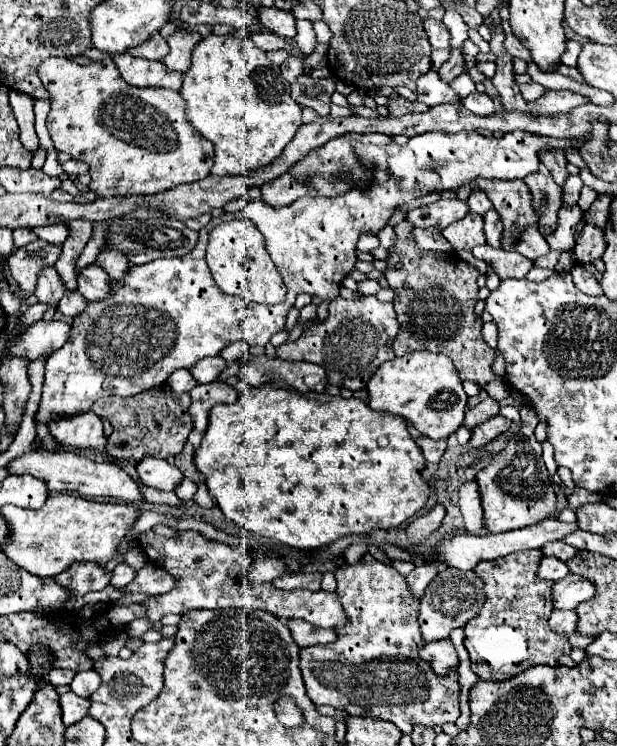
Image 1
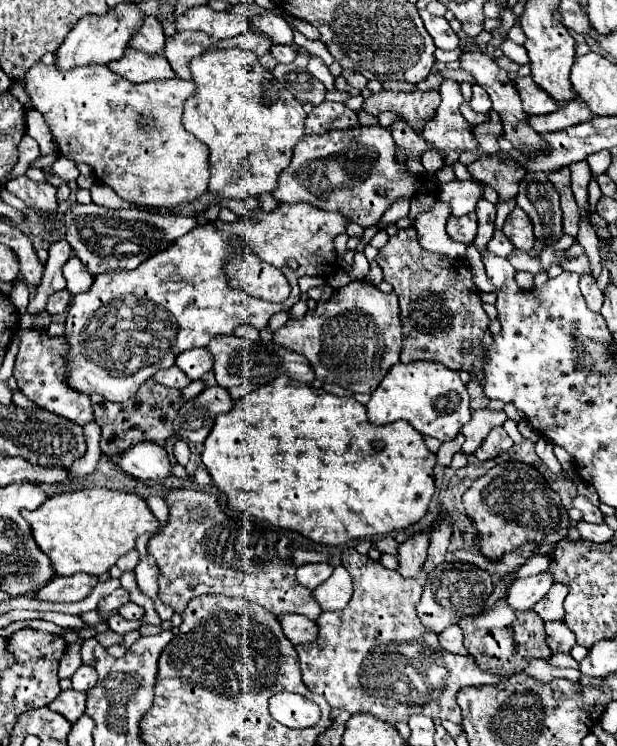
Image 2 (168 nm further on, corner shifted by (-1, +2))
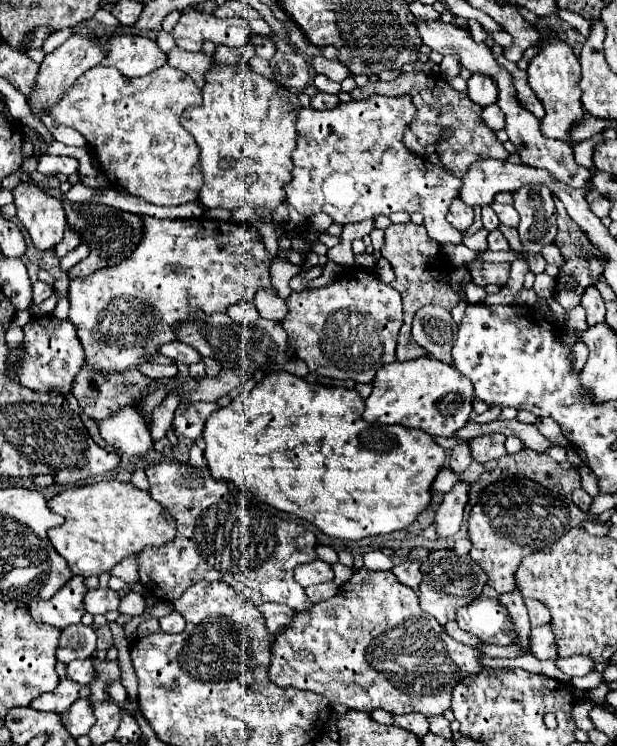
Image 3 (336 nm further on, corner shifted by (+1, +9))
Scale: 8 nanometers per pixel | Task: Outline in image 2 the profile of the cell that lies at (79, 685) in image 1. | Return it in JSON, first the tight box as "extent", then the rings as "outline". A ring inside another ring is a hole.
{"extent":[71,666,97,692],"outline":[[[79,666],[75,670],[75,674],[71,676],[71,682],[73,682],[73,688],[75,690],[81,690],[81,692],[87,692],[89,688],[95,686],[97,682],[97,670],[93,666]]]}

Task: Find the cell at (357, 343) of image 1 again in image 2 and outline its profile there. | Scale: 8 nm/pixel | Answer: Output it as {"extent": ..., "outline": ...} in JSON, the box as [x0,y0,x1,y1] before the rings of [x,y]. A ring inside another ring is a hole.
{"extent":[273,280,403,394],"outline":[[[363,280],[349,282],[301,320],[289,320],[273,332],[273,340],[291,352],[303,354],[313,366],[317,380],[371,394],[389,368],[399,362],[403,336],[397,294],[383,294]]]}

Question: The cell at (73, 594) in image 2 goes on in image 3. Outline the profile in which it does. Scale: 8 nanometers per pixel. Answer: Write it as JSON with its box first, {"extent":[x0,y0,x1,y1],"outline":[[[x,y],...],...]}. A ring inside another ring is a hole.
{"extent":[29,577,87,629],"outline":[[[73,577],[51,601],[33,599],[29,603],[29,613],[33,621],[47,623],[57,629],[65,629],[69,625],[75,625],[85,615],[83,609],[83,595],[87,593],[83,585],[83,577]]]}

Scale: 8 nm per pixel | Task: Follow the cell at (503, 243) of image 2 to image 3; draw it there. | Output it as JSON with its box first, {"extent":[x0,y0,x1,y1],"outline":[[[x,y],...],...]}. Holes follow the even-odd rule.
{"extent":[487,229,509,251],"outline":[[[495,229],[495,231],[491,231],[489,237],[487,237],[487,247],[489,247],[491,251],[507,251],[507,249],[509,249],[509,243],[507,243],[507,239],[503,237],[503,233],[501,233],[499,229]]]}

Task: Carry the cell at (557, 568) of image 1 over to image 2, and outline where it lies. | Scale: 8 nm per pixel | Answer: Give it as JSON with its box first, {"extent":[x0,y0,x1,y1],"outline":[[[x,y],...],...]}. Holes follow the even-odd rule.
{"extent":[507,570,553,610],"outline":[[[549,570],[529,578],[517,578],[507,592],[507,602],[515,610],[529,610],[549,592],[551,586],[553,586],[553,574]]]}

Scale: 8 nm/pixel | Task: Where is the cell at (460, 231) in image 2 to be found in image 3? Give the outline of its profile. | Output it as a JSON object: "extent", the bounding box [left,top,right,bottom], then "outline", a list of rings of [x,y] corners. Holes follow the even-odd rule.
{"extent":[447,199,473,233],"outline":[[[455,199],[455,201],[451,203],[449,213],[447,213],[447,221],[449,221],[455,229],[459,229],[459,231],[463,233],[463,231],[467,231],[467,227],[473,223],[473,209],[467,207],[467,205],[463,205],[461,199]]]}

